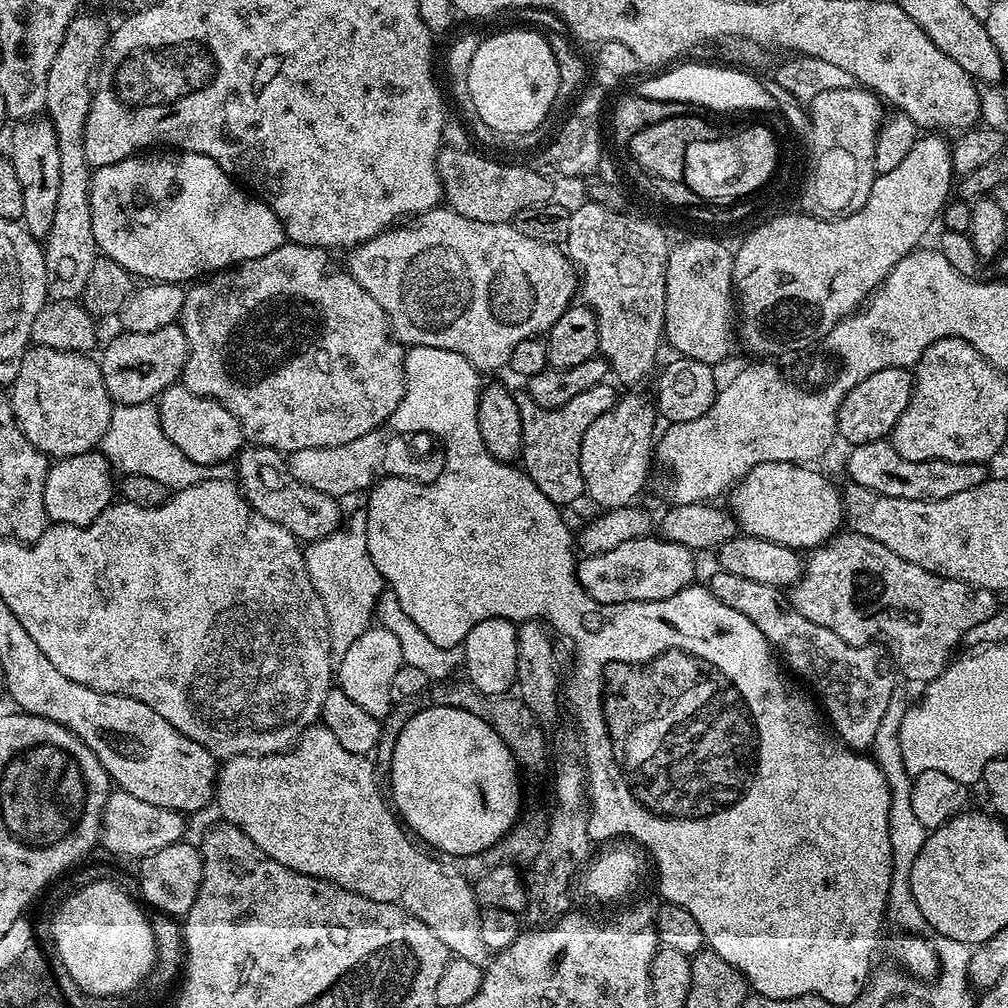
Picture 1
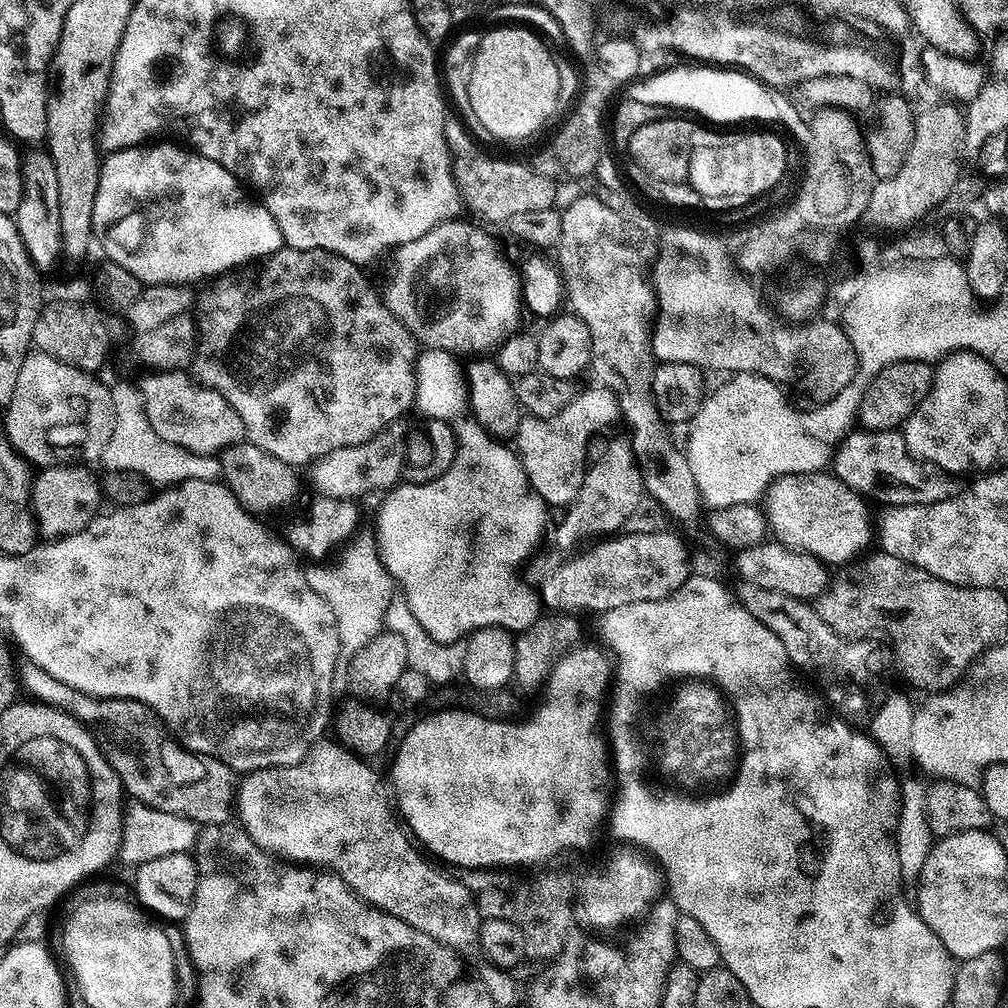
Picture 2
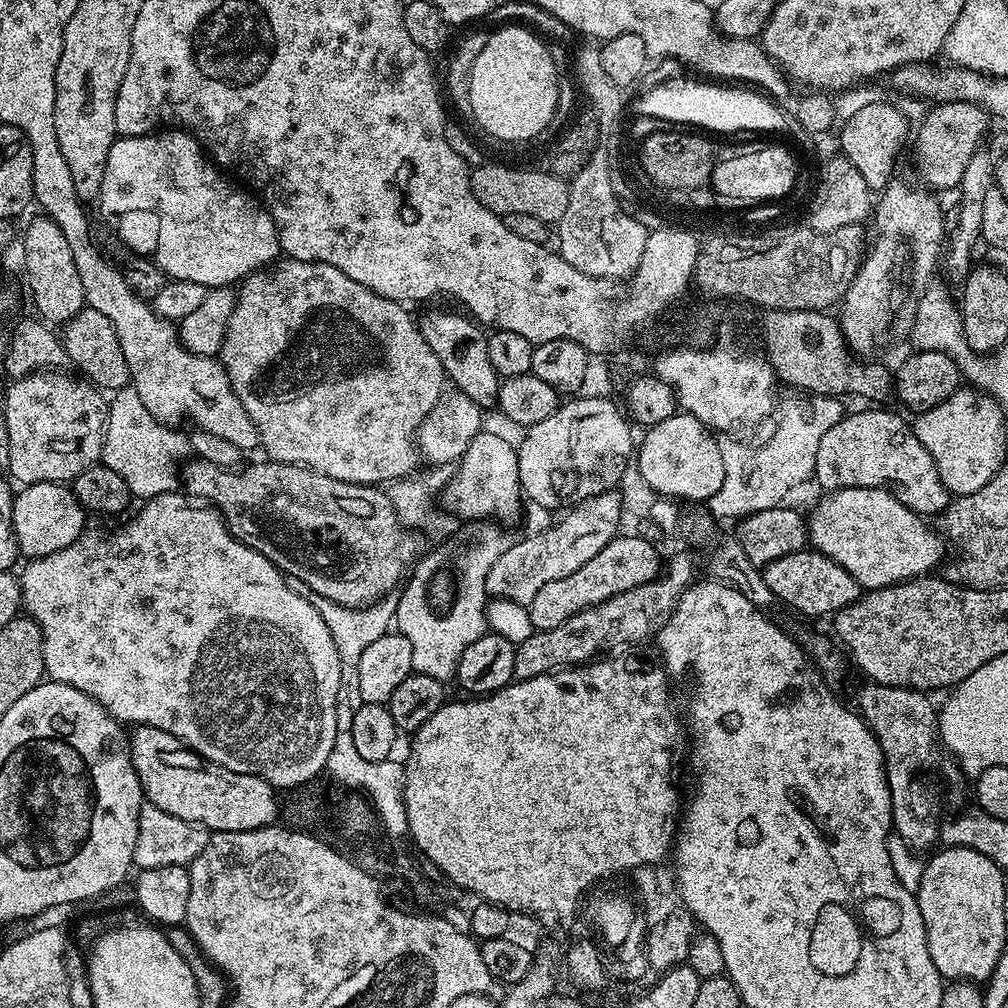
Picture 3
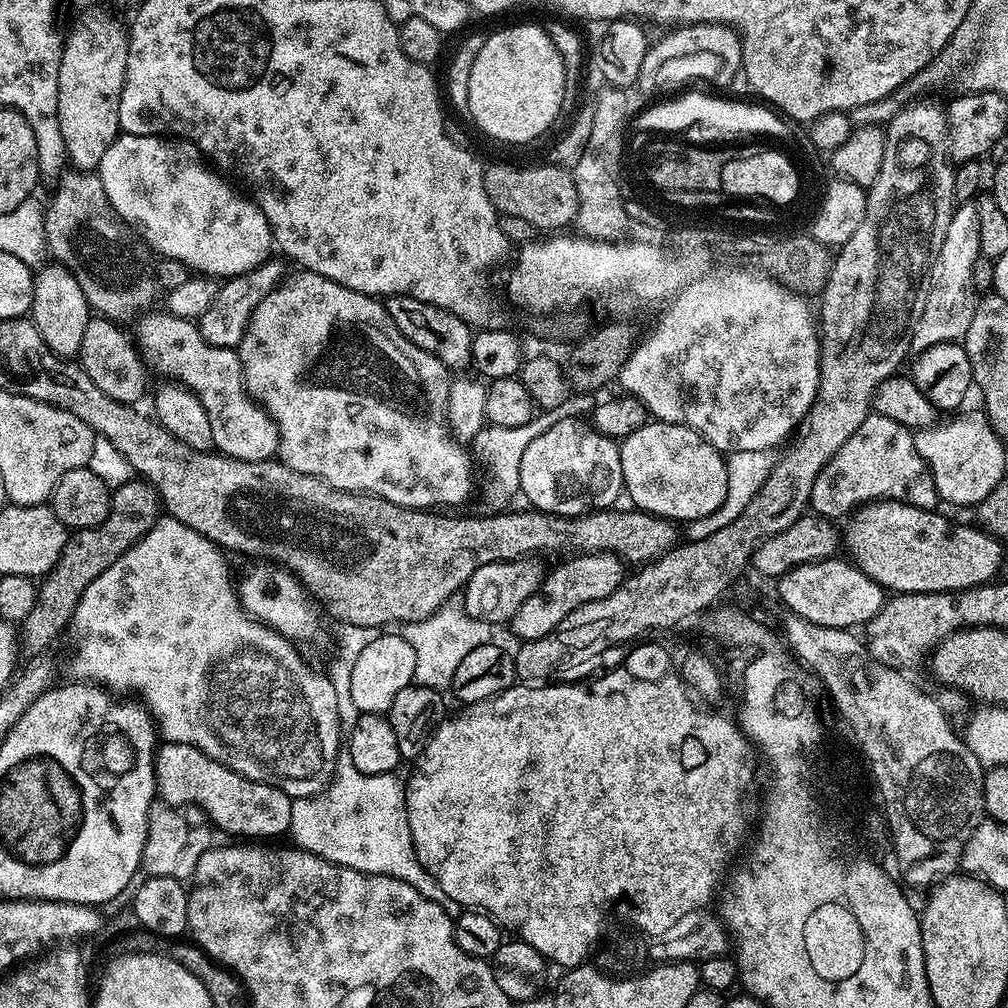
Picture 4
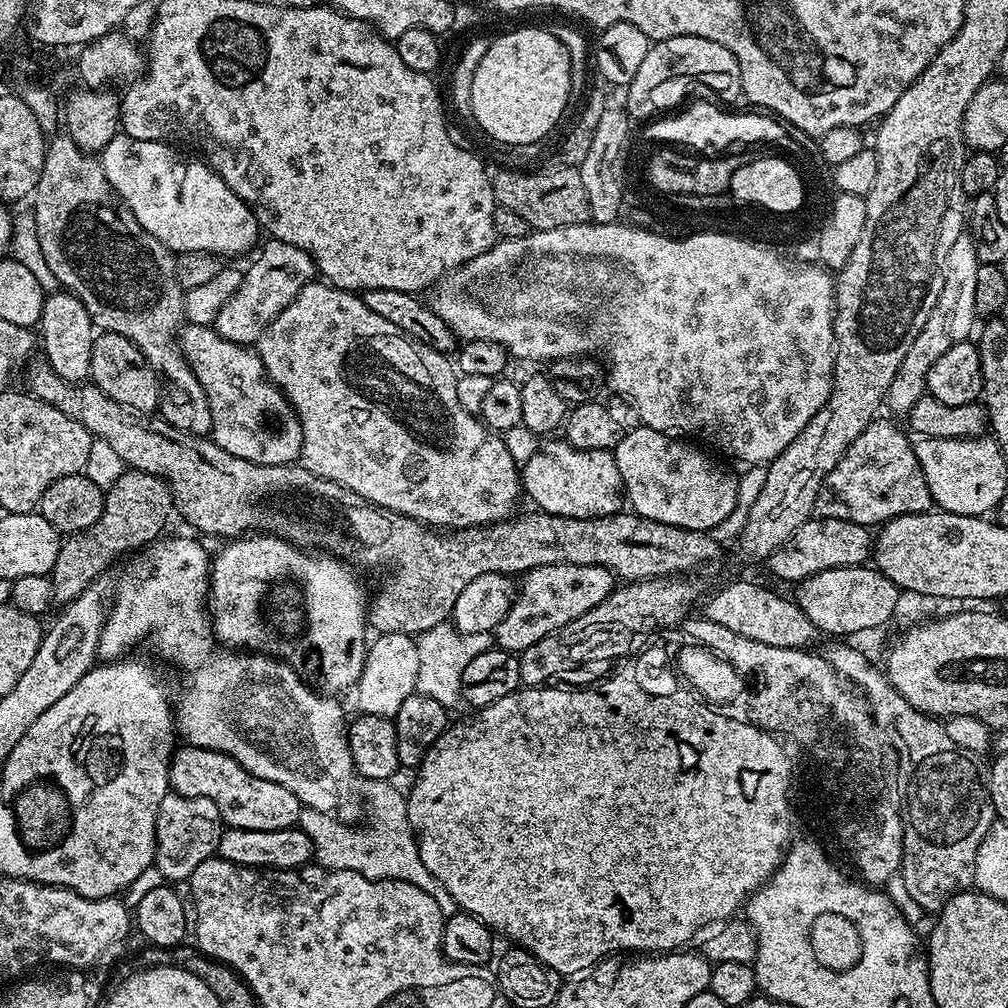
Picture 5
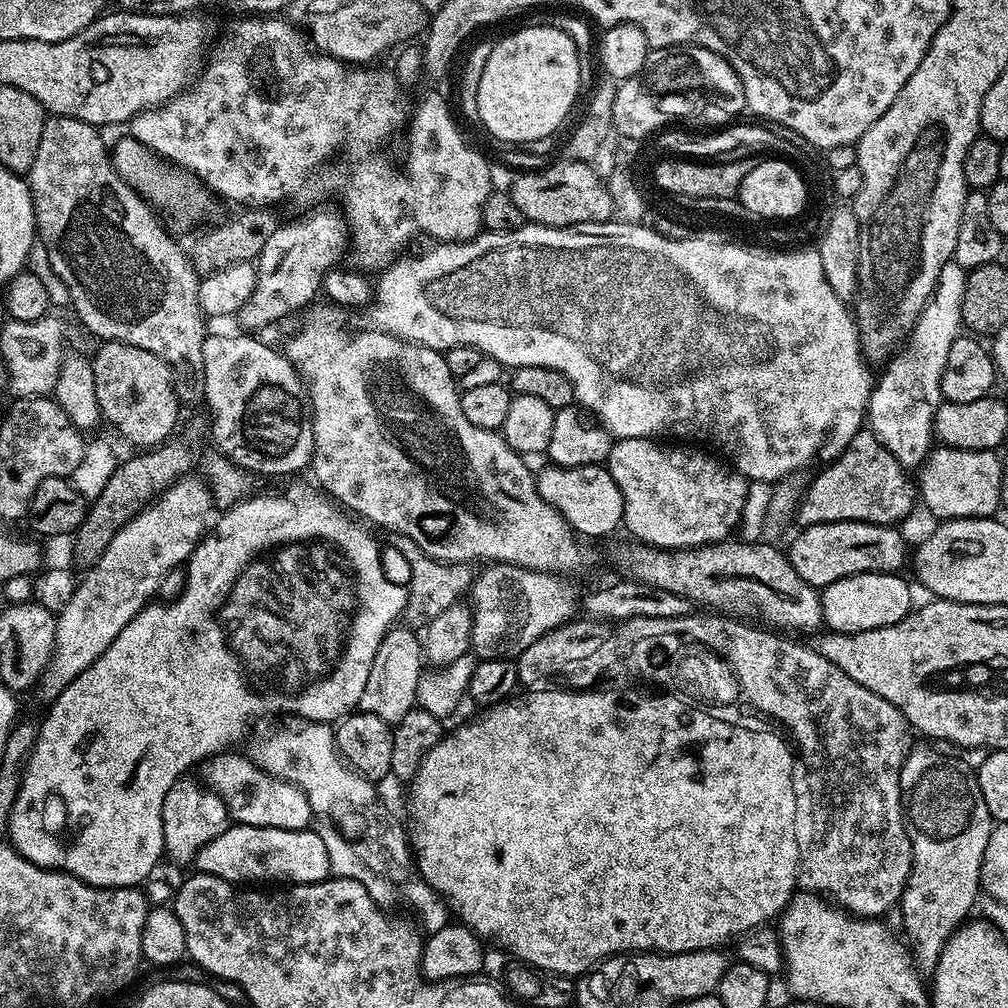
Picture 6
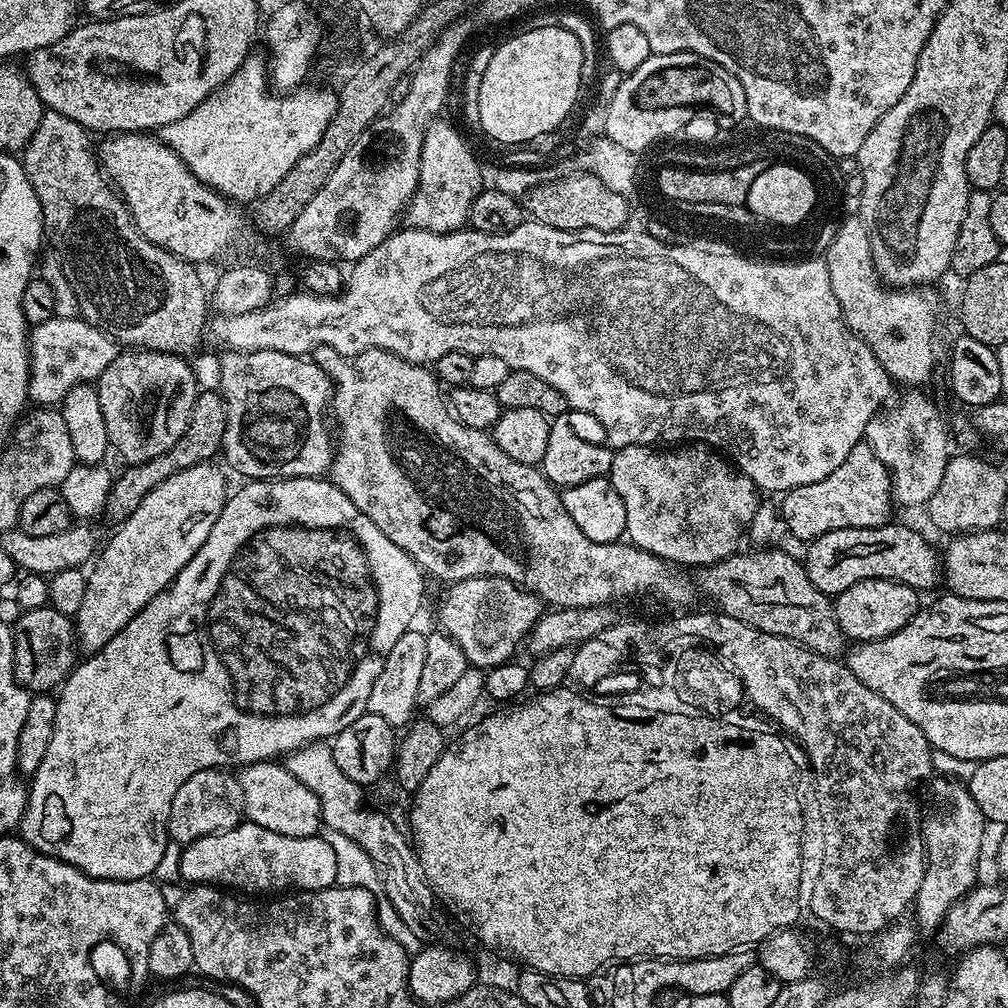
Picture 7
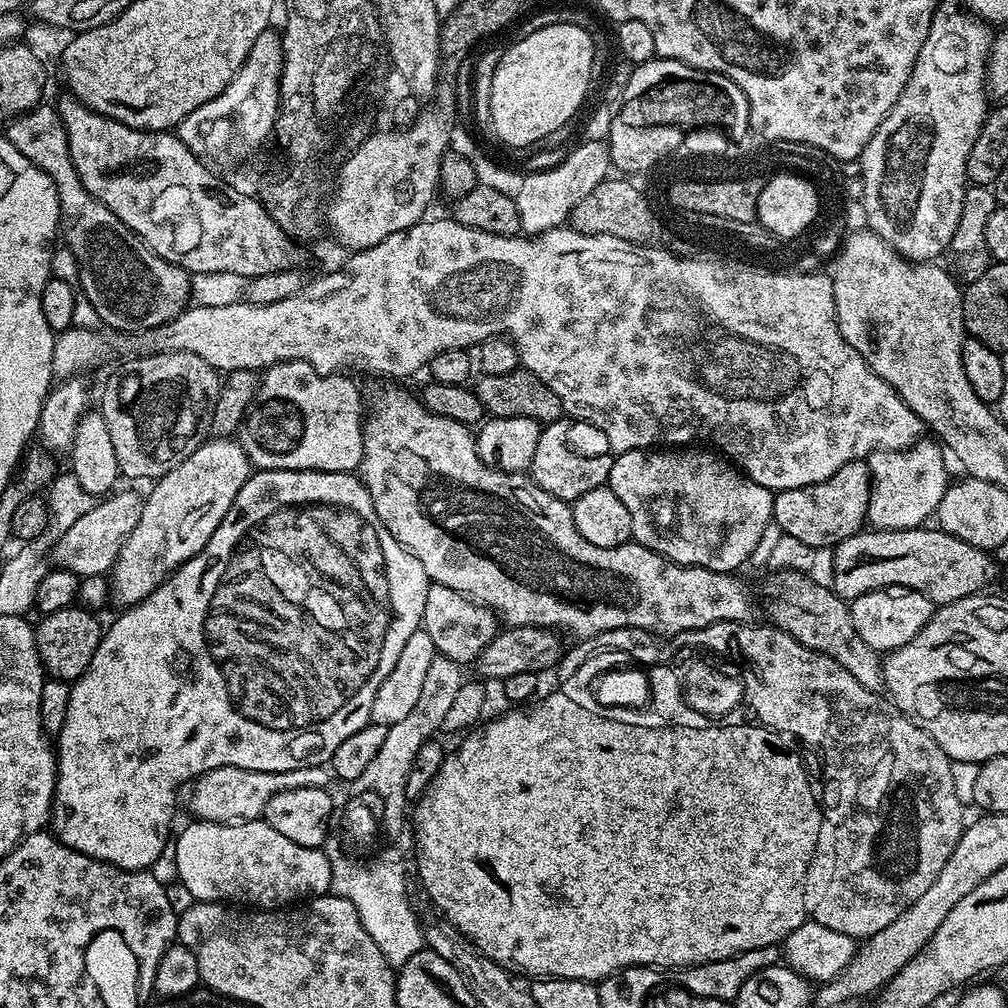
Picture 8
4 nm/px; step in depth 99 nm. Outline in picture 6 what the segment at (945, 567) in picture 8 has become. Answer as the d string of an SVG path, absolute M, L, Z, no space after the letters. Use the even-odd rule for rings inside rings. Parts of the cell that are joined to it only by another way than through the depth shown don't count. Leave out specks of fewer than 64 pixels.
M851 520L850 522L826 522L810 524L799 529L800 533L786 548L790 566L798 570L798 578L802 578L811 588L823 590L830 582L838 582L838 578L846 578L854 574L867 572L895 572L905 567L904 540L900 537L901 529L887 524L867 524Z

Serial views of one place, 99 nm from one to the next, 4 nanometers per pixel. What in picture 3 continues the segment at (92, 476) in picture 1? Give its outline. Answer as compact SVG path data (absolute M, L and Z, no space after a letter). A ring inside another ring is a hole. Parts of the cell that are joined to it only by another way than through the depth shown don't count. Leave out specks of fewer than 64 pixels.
M67 483L26 484L19 491L15 493L12 502L12 529L16 535L16 547L21 557L35 558L54 554L70 546L85 531L86 511L76 500L73 489Z

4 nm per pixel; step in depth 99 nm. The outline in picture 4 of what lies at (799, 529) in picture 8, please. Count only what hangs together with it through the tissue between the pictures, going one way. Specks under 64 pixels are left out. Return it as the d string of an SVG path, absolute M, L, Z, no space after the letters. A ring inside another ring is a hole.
M869 414L814 478L810 508L815 515L826 516L833 522L839 521L839 516L847 517L857 506L878 499L935 509L942 500L936 493L937 483L929 461L914 446L913 429L894 422L894 418Z

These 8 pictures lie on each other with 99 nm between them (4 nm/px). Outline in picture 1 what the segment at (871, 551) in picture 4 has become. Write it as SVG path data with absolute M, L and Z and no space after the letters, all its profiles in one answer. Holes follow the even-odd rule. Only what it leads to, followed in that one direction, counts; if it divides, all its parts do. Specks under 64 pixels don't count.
M766 462L749 470L748 475L739 481L740 489L736 492L734 515L739 527L747 535L761 536L763 540L772 540L775 544L784 544L787 548L797 550L815 550L837 535L842 516L842 496L824 476L811 472L811 467L804 464L787 464L786 462Z

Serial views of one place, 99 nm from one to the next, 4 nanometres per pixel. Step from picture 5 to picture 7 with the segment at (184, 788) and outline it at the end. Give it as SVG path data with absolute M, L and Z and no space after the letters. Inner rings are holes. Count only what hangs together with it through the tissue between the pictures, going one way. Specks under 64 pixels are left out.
M259 760L257 764L245 764L239 769L238 779L242 793L242 812L251 823L262 826L266 830L274 830L274 834L286 834L290 838L306 838L315 836L321 831L320 803L318 798L290 770L280 762Z

